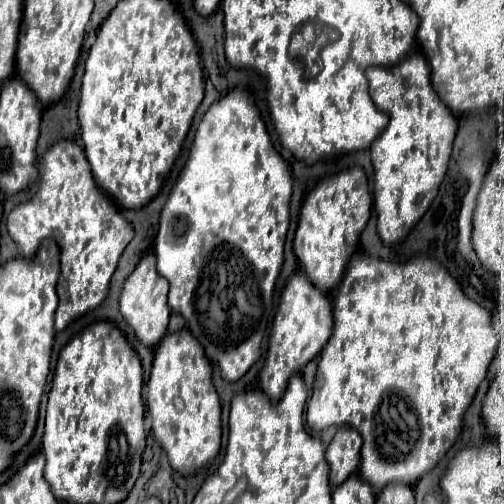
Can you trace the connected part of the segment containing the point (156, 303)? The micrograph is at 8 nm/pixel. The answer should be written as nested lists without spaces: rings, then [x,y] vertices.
[[[146,252],[134,272],[126,278],[120,294],[120,312],[124,320],[134,328],[140,342],[146,346],[156,346],[162,340],[162,334],[166,334],[168,318],[170,318],[170,306],[168,306],[168,282],[162,278],[154,266],[154,252]]]

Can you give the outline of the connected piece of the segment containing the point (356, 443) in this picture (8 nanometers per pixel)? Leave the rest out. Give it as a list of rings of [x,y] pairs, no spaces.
[[[340,426],[336,430],[326,450],[326,460],[330,464],[330,482],[334,486],[342,484],[350,474],[358,470],[360,446],[362,446],[362,438],[358,430],[348,426]]]

